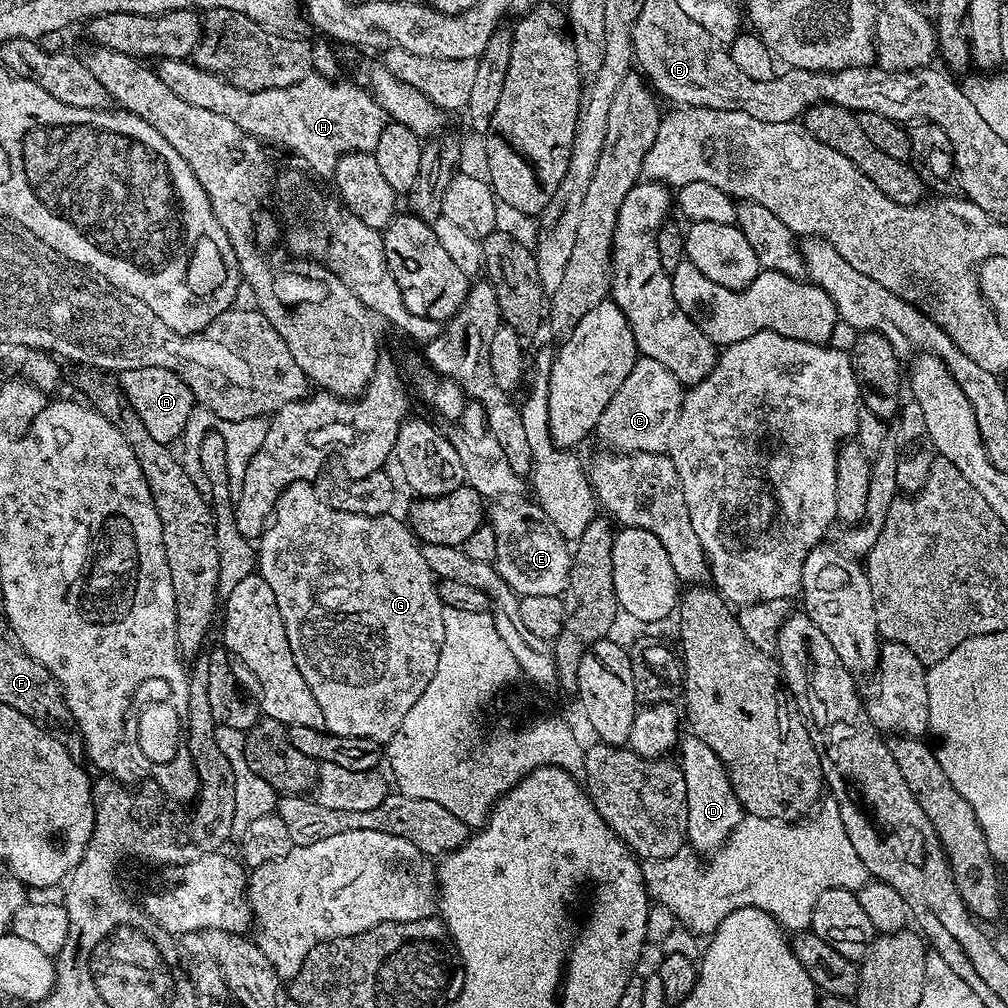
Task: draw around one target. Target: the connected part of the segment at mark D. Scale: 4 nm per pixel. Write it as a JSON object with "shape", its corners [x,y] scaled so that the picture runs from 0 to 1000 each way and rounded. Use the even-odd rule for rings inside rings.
{"shape":[[[686,728],[680,729],[677,746],[679,754],[674,760],[679,765],[681,776],[681,796],[683,797],[683,831],[682,836],[688,842],[713,838],[729,825],[736,813],[736,803],[728,788],[728,780],[722,772],[722,761],[696,736],[696,732]]]}

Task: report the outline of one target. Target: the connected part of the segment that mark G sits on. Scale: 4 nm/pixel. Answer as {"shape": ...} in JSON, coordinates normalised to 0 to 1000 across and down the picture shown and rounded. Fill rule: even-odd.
{"shape":[[[295,478],[280,489],[274,499],[272,515],[262,525],[262,531],[256,536],[256,569],[272,585],[272,593],[276,596],[276,605],[280,609],[280,617],[284,621],[284,633],[288,633],[288,645],[292,645],[292,657],[296,657],[296,665],[300,665],[300,673],[304,673],[304,681],[308,681],[308,688],[315,700],[319,700],[321,722],[332,730],[343,732],[367,732],[383,736],[391,732],[395,720],[399,720],[399,712],[403,712],[407,700],[419,692],[419,685],[427,681],[427,673],[431,673],[431,665],[435,665],[435,649],[438,649],[438,599],[433,585],[434,572],[423,562],[423,554],[419,554],[419,543],[410,527],[400,515],[392,516],[392,511],[360,512],[347,510],[327,501],[319,495],[303,478]]]}

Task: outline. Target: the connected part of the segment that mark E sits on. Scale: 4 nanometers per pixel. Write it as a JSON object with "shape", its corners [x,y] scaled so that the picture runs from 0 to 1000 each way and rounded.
{"shape":[[[498,496],[489,499],[485,505],[484,518],[491,530],[489,560],[492,561],[492,567],[515,592],[557,592],[564,579],[564,567],[567,564],[564,537],[534,499],[518,497],[520,496]]]}

